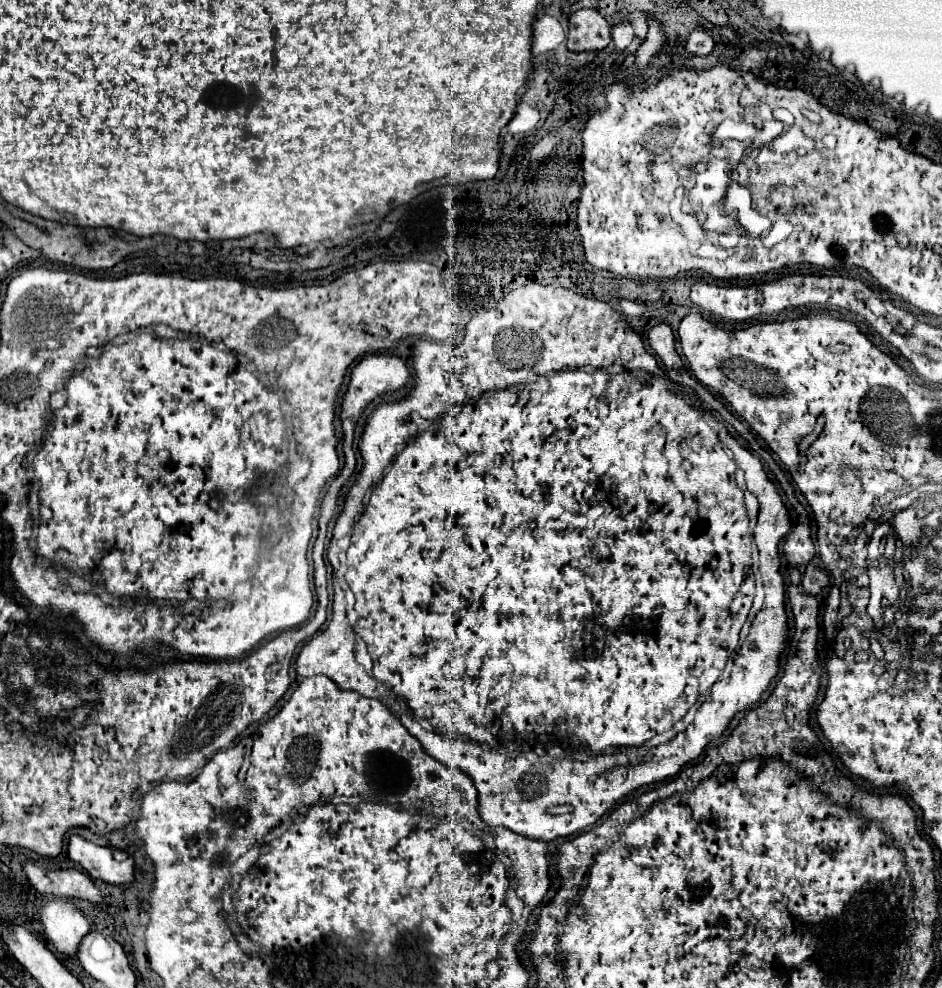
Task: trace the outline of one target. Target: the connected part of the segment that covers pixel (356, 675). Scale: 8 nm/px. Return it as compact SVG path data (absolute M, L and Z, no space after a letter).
M334 582L334 604L332 604L332 620L328 628L320 634L316 634L306 646L300 650L296 660L296 672L300 676L312 676L312 674L324 674L330 680L334 680L344 690L354 690L360 696L366 698L378 698L378 680L366 674L366 670L356 662L356 634L346 618L346 600L344 590L338 582Z

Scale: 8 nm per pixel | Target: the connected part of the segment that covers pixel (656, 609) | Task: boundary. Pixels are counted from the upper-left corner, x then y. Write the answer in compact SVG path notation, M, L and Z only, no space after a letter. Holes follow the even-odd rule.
M528 284L528 286L522 286L522 288L516 288L516 290L512 290L512 292L510 292L510 294L508 294L508 296L506 296L506 298L504 298L504 300L502 300L502 302L498 302L498 304L496 304L496 306L494 306L494 308L490 308L490 310L484 310L484 312L478 312L478 314L476 314L476 316L474 316L474 318L472 318L472 320L470 320L470 318L465 318L465 317L468 317L468 316L470 316L470 318L471 318L471 316L472 316L472 315L471 315L471 314L470 314L470 315L468 315L468 313L465 313L465 311L463 311L463 315L462 315L462 323L461 323L461 326L459 326L459 327L458 327L458 336L459 336L459 335L460 335L460 333L461 333L461 332L464 332L464 335L465 335L465 327L466 327L466 336L464 336L464 340L462 340L462 344L460 344L460 346L458 346L458 345L456 345L456 344L455 344L455 340L456 340L456 339L453 339L453 338L448 338L448 340L446 340L446 342L426 342L426 340L418 340L418 342L416 342L416 350L414 350L414 370L416 370L416 388L414 388L414 390L412 390L412 394L410 394L410 396L408 396L408 398L406 398L406 400L400 400L400 402L390 402L390 404L382 404L382 406L378 406L378 408L376 408L376 410L374 410L374 412L372 412L372 414L370 414L370 418L368 418L368 424L366 424L366 428L364 428L364 434L362 434L362 440L360 440L360 446L358 446L358 448L360 448L360 454L362 454L362 460L364 460L364 466L362 466L362 472L360 472L360 474L358 474L358 478L356 478L356 482L354 482L354 484L352 484L352 488L350 488L350 492L348 492L348 496L346 496L346 504L344 504L344 510L342 510L342 514L340 514L340 516L338 516L338 520L336 520L336 528L334 528L334 540L338 540L338 538L342 538L342 536L346 536L346 534L348 534L348 532L350 532L350 530L352 530L352 542L350 542L350 548L348 548L348 552L346 552L346 556L348 556L348 572L346 572L346 582L348 582L348 586L350 586L350 588L352 588L352 592L354 592L354 594L356 594L356 606L354 606L354 608L356 608L356 612L358 612L358 624L356 624L356 634L358 634L358 636L360 636L360 638L362 638L362 640L364 640L364 642L366 642L366 646L368 646L368 652L370 652L370 656L372 656L372 662L374 662L374 668L372 668L372 672L374 672L374 676L376 676L376 678L378 678L378 680L380 680L380 682L382 682L382 684L384 684L384 686L386 686L386 688L388 688L388 690L390 690L390 692L392 692L392 694L394 694L394 696L396 696L396 698L398 698L398 700L404 700L404 702L406 702L406 706L408 706L408 708L410 708L410 710L412 710L412 712L414 712L414 716L413 716L413 718L412 718L412 719L414 719L414 720L408 720L408 732L410 732L410 734L412 734L412 736L414 736L414 738L418 738L418 740L420 740L420 744L422 744L422 746L424 746L424 750L426 750L426 752L428 752L428 754L430 754L430 756L432 756L432 758L436 758L436 760L440 760L440 762L444 762L444 764L448 764L448 766L454 766L454 768L460 768L460 770L462 770L462 772L466 772L466 774L468 774L468 776L470 776L470 778L472 778L472 780L474 780L474 786L476 786L476 790L478 790L478 802L480 802L480 818L482 818L482 820L484 820L484 822L486 822L486 824L488 824L488 826L492 826L492 828L496 828L496 826L504 826L504 828L508 828L508 830L514 830L514 832L520 832L520 834L524 834L524 836L530 836L530 838L536 838L536 840L546 840L546 842L550 842L550 840L556 840L556 838L568 838L568 836L570 836L570 834L576 834L576 832L582 832L582 830L584 830L584 828L588 828L588 826L592 826L592 824L594 824L594 822L596 822L596 820L598 820L598 818L600 818L600 816L602 816L602 814L606 814L606 812L608 812L608 810L612 810L612 808L614 808L614 804L616 804L616 802L620 802L620 800L622 800L622 798L626 798L626 796L630 796L630 794L632 794L632 792L636 792L636 790L638 790L638 788L642 788L642 786L648 786L648 784L654 784L654 782L662 782L662 780L666 780L666 778L672 778L672 776L674 776L674 774L678 774L678 772L680 772L680 770L682 770L682 768L684 768L684 766L686 766L686 764L688 764L688 762L692 762L692 760L696 760L696 758L698 758L698 756L700 756L700 754L702 754L702 752L704 752L704 748L706 748L706 746L708 746L708 744L710 744L710 742L712 742L712 740L714 740L714 738L718 738L718 736L720 736L720 734L722 734L722 732L724 732L724 730L726 730L726 726L728 726L728 722L730 722L730 718L732 718L732 716L734 716L734 714L736 714L736 712L740 712L740 710L744 710L744 708L748 708L748 706L752 706L752 704L756 704L756 702L758 702L758 700L760 700L760 696L762 696L762 692L764 692L764 690L766 690L766 688L768 688L768 684L770 684L770 680L772 680L772 678L774 678L774 676L776 676L776 670L778 670L778 664L776 664L776 660L778 660L778 656L780 656L780 652L782 652L782 648L784 648L784 640L786 640L786 636L788 636L788 618L786 618L786 608L784 608L784 580L782 580L782 576L780 576L780 556L778 556L778 542L780 542L780 540L782 540L782 538L784 538L784 536L786 536L786 534L788 534L788 530L790 530L790 518L788 518L788 510L786 510L786 506L784 506L784 502L782 502L782 498L780 498L780 494L778 494L778 490L776 490L776 486L774 486L774 484L772 484L772 482L770 482L770 480L768 480L768 476L766 476L766 472L764 472L764 468L762 468L762 462L760 462L760 460L758 460L758 458L756 458L756 455L755 455L755 454L750 454L750 451L748 451L748 450L744 450L744 448L742 448L742 446L740 446L740 444L739 444L739 443L738 443L738 441L736 441L736 440L735 440L735 439L734 439L734 438L733 438L733 437L731 437L731 435L730 435L730 434L729 434L729 433L728 433L728 430L727 430L727 428L726 428L726 427L725 427L725 425L724 425L724 424L723 424L723 423L721 423L721 422L716 422L716 423L715 423L715 424L714 424L714 425L712 425L712 426L709 426L709 425L708 425L708 424L706 424L706 422L704 422L704 420L702 420L702 418L700 418L700 414L698 414L698 412L696 412L696 410L694 410L694 408L690 408L690 406L688 406L688 404L686 404L686 402L684 402L684 400L682 400L682 398L678 398L678 396L676 396L676 394L674 394L674 392L670 392L670 390L668 390L668 388L666 388L666 386L664 386L664 384L662 384L662 381L661 381L661 379L662 379L662 378L664 378L664 379L666 379L666 376L664 376L664 375L665 375L665 374L664 374L664 372L663 372L663 371L662 371L662 370L661 370L661 374L662 374L662 375L660 375L660 374L658 374L658 372L660 372L660 368L658 368L658 362L656 362L656 360L654 360L654 356L650 356L650 354L648 354L648 352L646 352L646 348L644 348L644 342L642 342L642 338L640 338L640 336L638 336L638 334L636 334L636 332L634 332L634 330L632 330L632 328L630 328L630 326L628 326L628 324L626 324L626 322L624 322L624 318L622 318L622 314L620 314L620 312L616 312L616 310L614 310L614 308L612 308L612 306L608 306L608 304L606 304L606 302L600 302L600 300L592 300L592 298L586 298L586 296L582 296L582 294L576 294L576 292L572 292L572 290L566 290L566 288L560 288L560 286L540 286L540 284ZM757 546L758 546L758 566L760 566L760 574L762 574L762 582L764 582L764 590L766 590L766 598L764 598L764 606L762 606L762 610L760 610L760 612L758 612L758 614L756 614L756 616L754 616L754 620L752 620L752 623L751 623L751 625L752 625L752 628L750 628L750 634L740 634L740 628L742 628L742 624L744 624L744 622L746 622L746 618L748 618L748 612L750 612L750 606L752 606L752 598L754 598L754 574L752 574L752 570L750 570L750 566L752 566L752 548L757 548ZM738 634L740 634L740 642L739 642L739 645L740 645L740 648L738 648L738 652L736 652L736 658L734 658L734 666L732 666L732 671L731 671L731 672L730 672L730 674L729 674L729 677L728 677L728 678L727 678L727 679L723 679L723 678L721 678L721 677L720 677L720 674L722 674L722 670L724 670L724 666L726 666L726 662L728 662L728 658L730 658L730 654L732 654L732 652L734 652L734 650L736 650L736 646L739 646L739 645L738 645ZM710 686L712 686L712 688L711 688L711 689L712 689L712 690L711 690L711 696L710 696L710 697L711 697L711 698L710 698L710 700L706 700L706 702L702 702L702 704L700 704L700 708L698 708L698 712L696 712L696 718L694 718L694 721L693 721L693 722L692 722L692 724L677 724L677 723L675 723L675 724L674 724L674 722L678 722L678 720L680 720L680 718L682 718L682 716L684 716L684 714L686 714L686 712L688 712L688 708L690 708L690 706L694 706L694 704L696 704L696 702L698 702L698 700L702 700L702 698L704 698L704 696L706 696L706 692L708 692L708 688L710 688ZM482 744L489 744L489 745L490 745L490 746L504 746L504 748L506 748L506 750L518 750L518 752L524 752L524 750L534 750L534 752L546 752L546 758L553 758L553 762L551 762L551 759L550 759L550 762L546 762L546 764L544 764L544 762L542 762L542 760L530 760L530 758L526 758L526 756L508 756L508 752L504 752L504 748L490 748L490 746L486 746L486 750L484 750L484 746L482 746Z

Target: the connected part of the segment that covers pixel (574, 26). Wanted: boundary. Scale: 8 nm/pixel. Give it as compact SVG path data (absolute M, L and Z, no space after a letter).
M578 10L570 16L568 48L574 52L604 50L610 44L610 24L598 10Z

